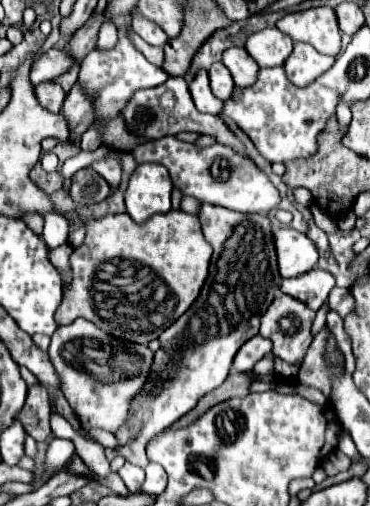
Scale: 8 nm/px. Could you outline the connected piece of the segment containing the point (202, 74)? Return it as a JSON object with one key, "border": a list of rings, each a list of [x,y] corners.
{"border":[[[198,71],[196,79],[190,83],[190,93],[192,93],[192,99],[194,99],[196,107],[202,113],[222,115],[224,103],[220,99],[216,99],[214,93],[210,91],[210,83],[208,83],[208,73],[206,71]]]}

